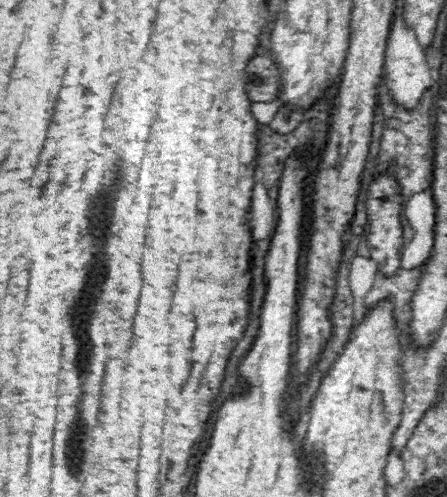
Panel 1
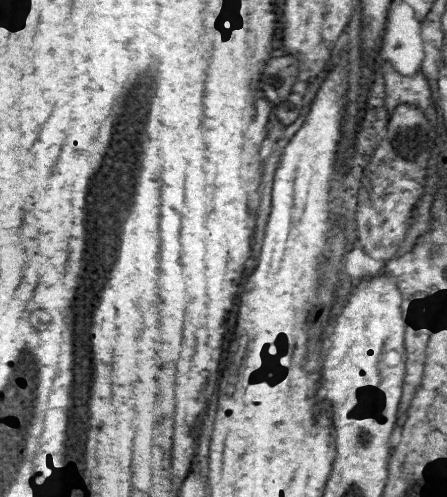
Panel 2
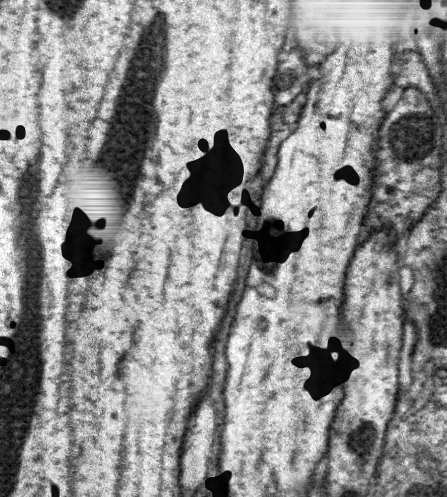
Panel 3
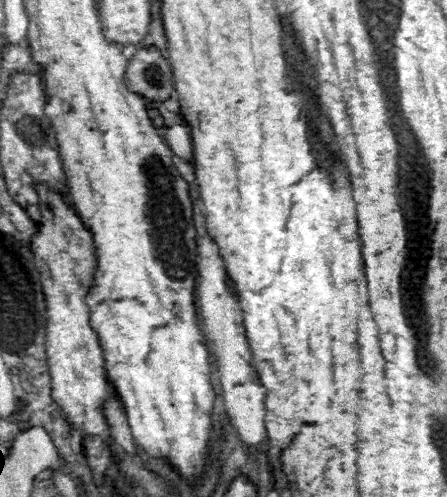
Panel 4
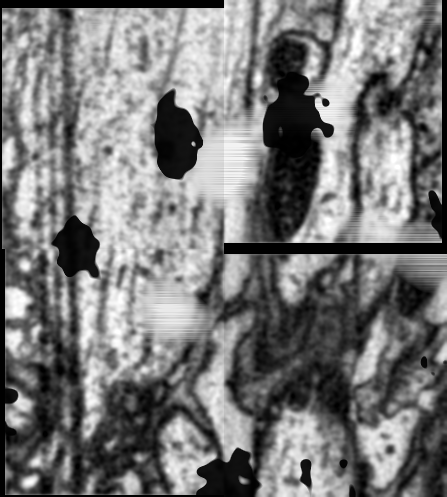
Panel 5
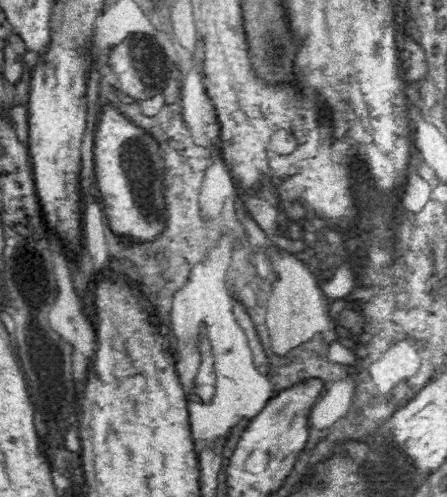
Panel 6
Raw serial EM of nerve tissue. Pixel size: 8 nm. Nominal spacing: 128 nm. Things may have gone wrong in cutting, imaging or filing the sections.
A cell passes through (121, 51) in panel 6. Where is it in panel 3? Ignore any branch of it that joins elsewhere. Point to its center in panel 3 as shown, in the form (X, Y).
(293, 75)

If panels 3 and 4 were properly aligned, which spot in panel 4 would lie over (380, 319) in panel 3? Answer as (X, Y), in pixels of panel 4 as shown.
(66, 319)

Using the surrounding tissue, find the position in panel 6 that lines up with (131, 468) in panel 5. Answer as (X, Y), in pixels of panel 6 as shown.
(320, 471)

